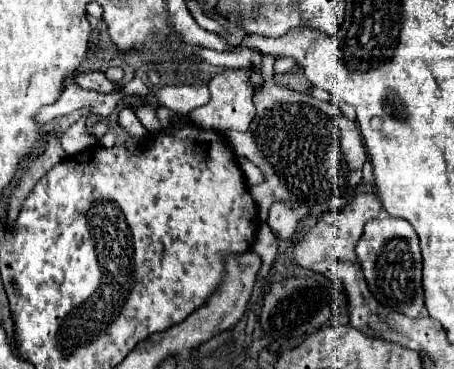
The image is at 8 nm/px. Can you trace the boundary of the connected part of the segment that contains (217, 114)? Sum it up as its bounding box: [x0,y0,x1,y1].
[193,71,255,131]

